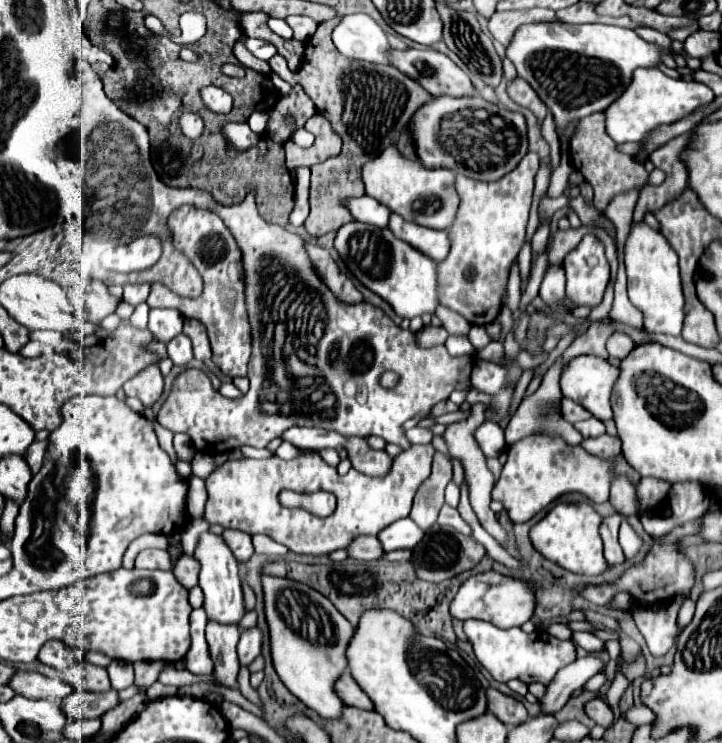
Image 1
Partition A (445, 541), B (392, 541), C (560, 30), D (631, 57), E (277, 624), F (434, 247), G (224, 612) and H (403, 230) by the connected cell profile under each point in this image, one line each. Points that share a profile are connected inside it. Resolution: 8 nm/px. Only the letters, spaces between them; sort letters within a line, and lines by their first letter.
A
B
C D
E
F H
G

